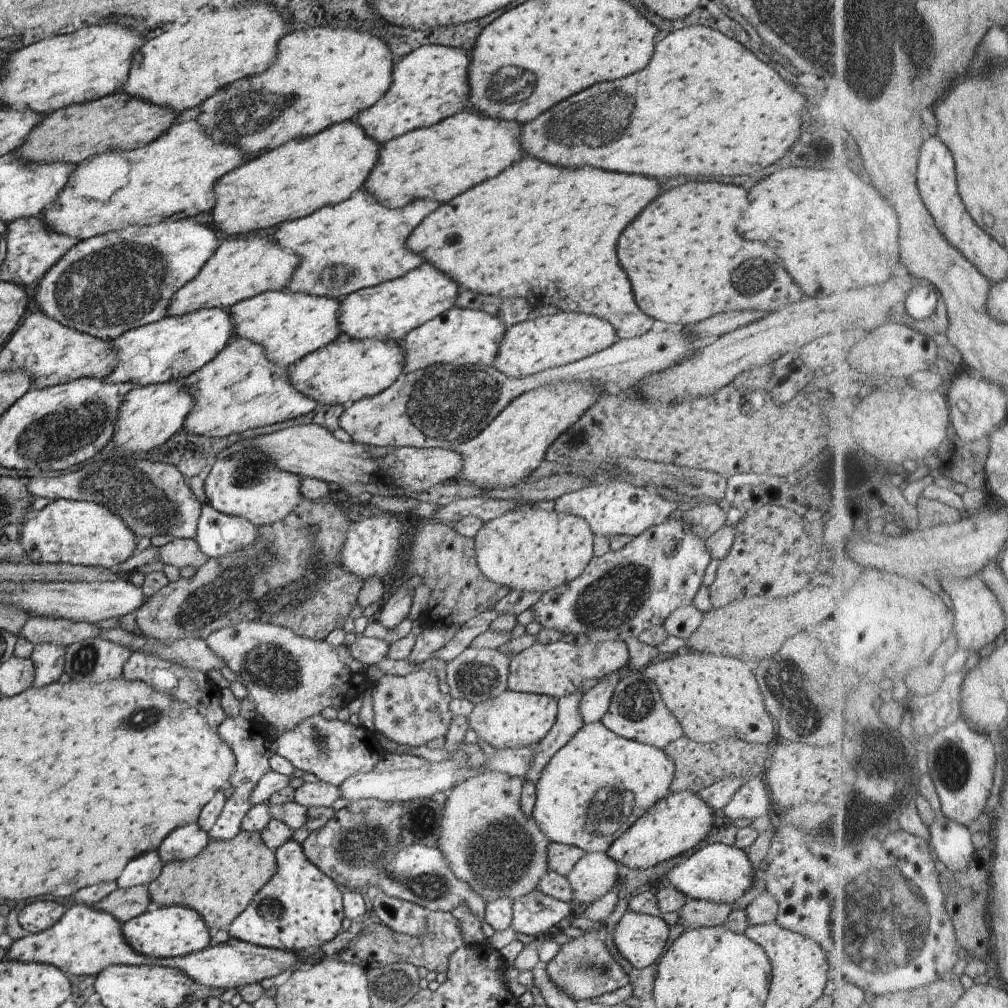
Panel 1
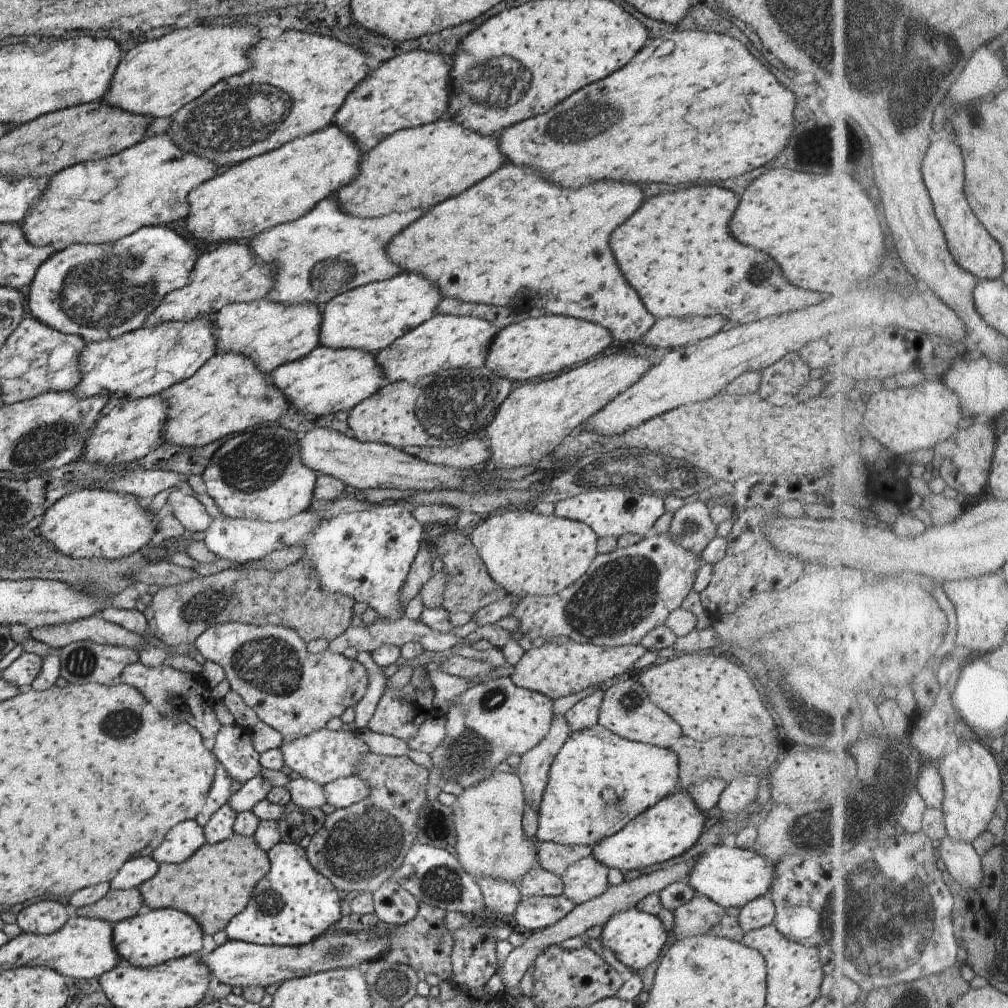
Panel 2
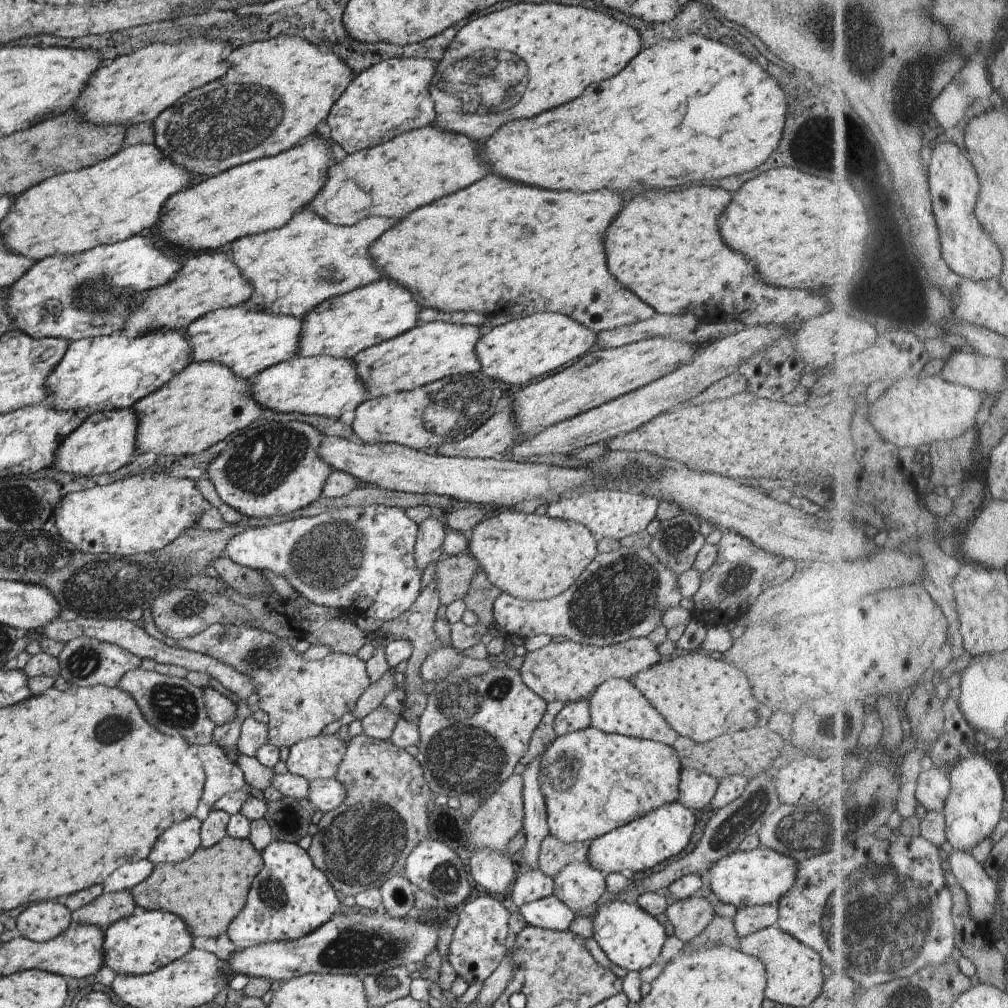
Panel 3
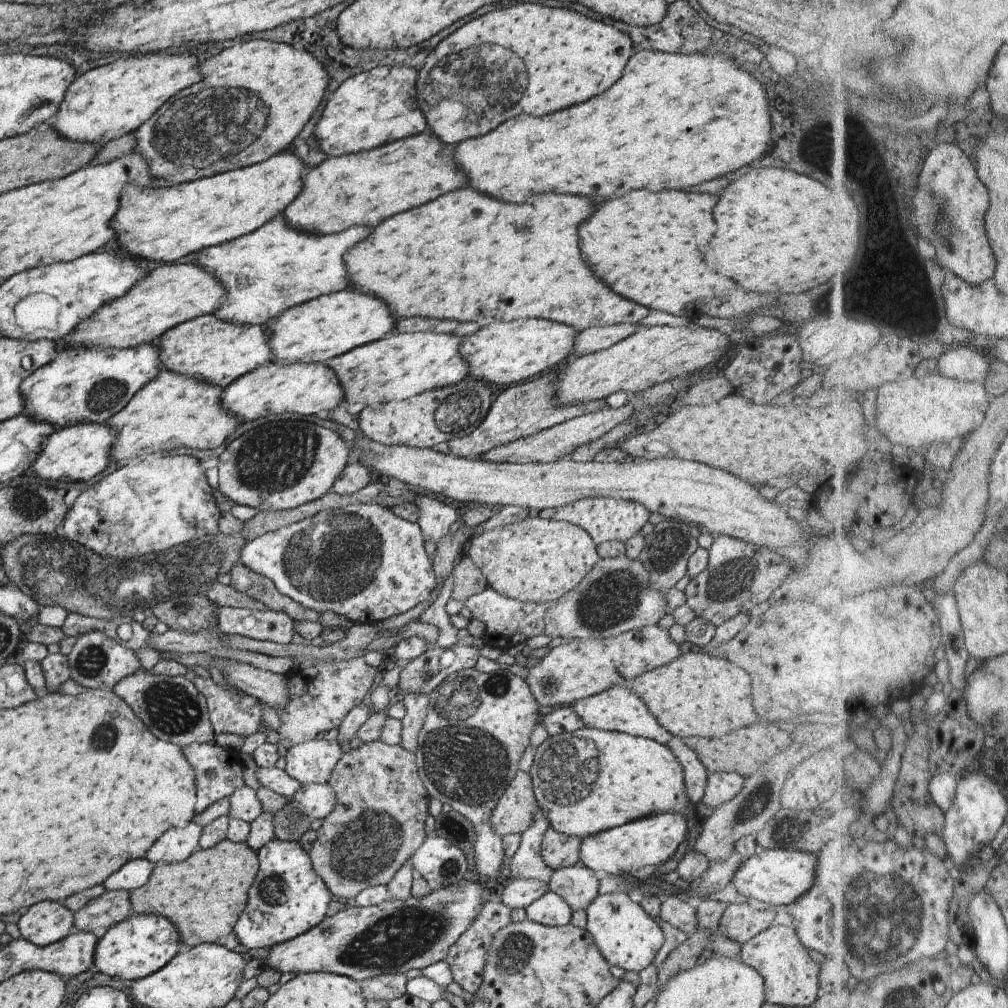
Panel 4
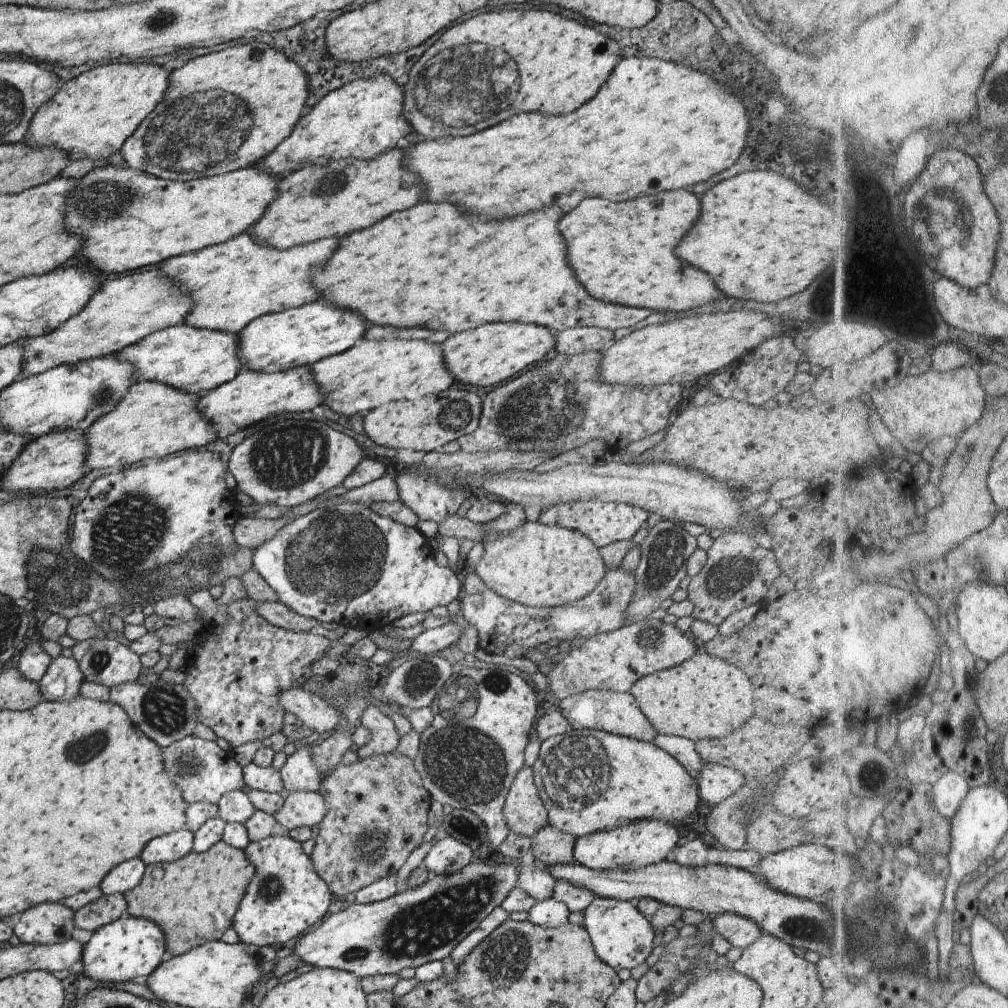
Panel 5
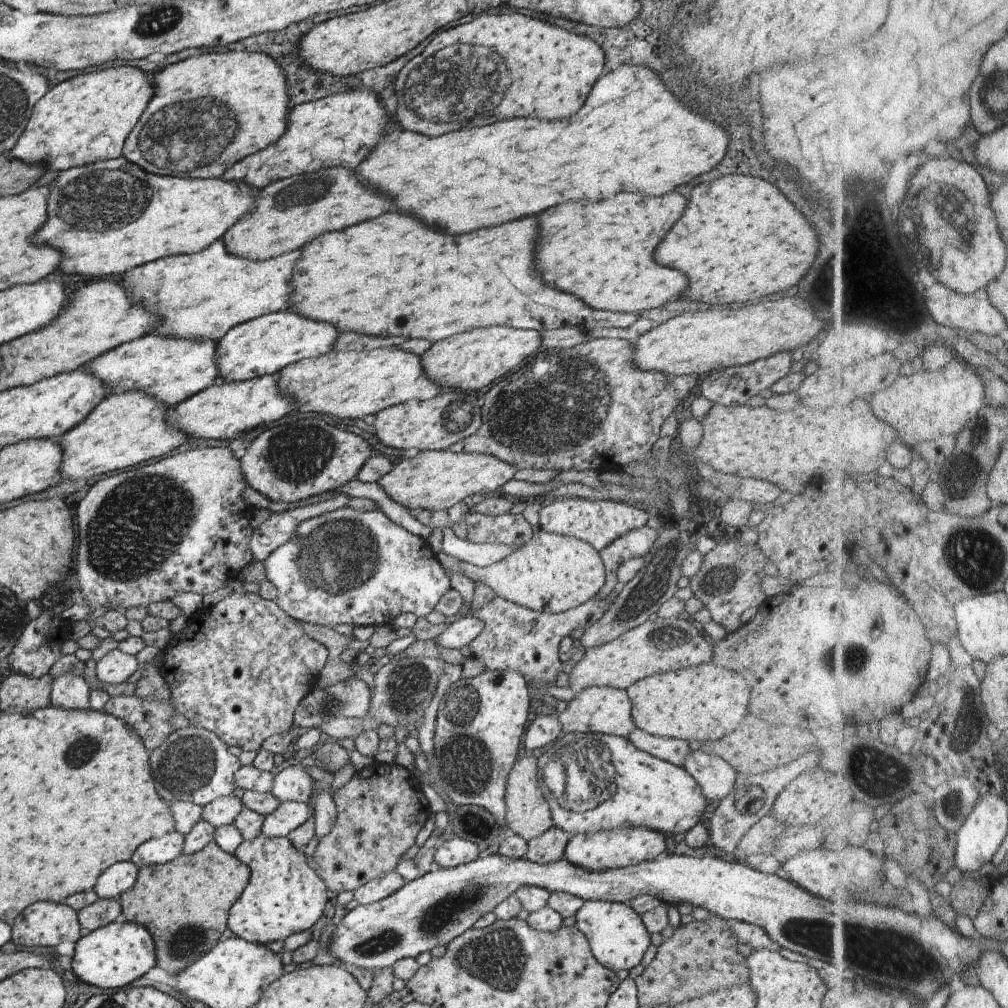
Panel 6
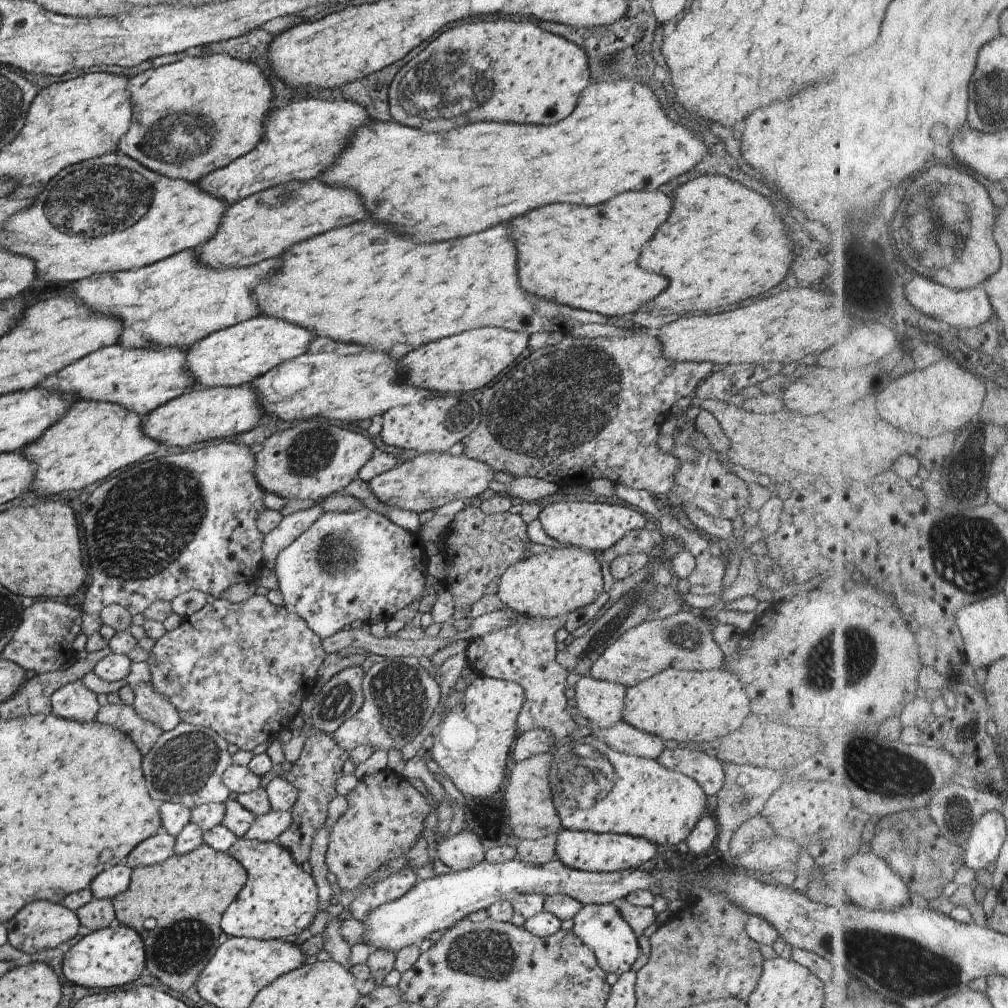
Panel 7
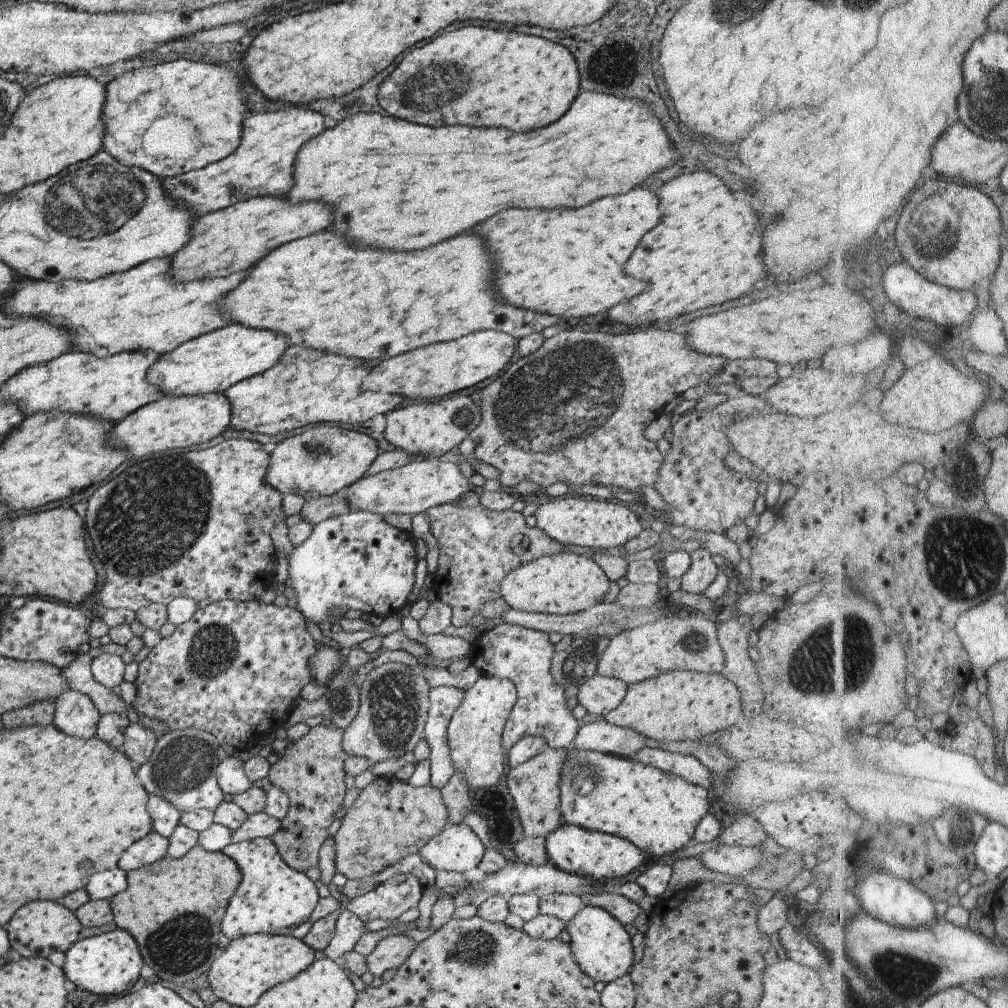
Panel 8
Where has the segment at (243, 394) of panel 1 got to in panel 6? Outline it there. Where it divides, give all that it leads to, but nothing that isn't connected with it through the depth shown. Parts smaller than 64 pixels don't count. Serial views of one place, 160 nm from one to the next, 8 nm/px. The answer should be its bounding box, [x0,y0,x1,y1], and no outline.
[55,390,190,479]

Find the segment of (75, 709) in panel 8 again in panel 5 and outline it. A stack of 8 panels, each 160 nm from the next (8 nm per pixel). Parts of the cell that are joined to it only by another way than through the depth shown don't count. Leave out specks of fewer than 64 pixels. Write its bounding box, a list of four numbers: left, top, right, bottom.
[37,656,83,701]

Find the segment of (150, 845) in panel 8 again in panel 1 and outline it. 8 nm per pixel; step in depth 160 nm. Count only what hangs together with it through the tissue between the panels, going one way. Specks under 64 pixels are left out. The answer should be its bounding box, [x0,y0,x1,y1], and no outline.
[157,824,208,863]

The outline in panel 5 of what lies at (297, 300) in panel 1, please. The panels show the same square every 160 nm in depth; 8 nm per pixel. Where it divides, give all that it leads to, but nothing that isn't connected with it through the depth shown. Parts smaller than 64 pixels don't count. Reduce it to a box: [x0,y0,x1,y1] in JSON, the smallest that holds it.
[113,326,241,394]

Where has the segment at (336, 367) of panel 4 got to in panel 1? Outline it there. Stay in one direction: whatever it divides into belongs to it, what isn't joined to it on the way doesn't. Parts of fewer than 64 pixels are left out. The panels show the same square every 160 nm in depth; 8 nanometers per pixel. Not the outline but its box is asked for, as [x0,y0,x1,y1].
[396,306,504,374]

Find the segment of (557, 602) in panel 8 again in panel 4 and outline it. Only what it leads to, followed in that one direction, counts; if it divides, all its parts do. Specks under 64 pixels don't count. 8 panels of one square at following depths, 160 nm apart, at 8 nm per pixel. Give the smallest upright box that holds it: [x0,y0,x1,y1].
[466,517,599,603]

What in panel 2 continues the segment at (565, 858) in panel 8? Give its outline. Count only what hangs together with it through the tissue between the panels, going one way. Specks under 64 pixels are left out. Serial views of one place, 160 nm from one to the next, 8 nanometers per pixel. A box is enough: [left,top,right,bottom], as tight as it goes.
[591,791,703,872]

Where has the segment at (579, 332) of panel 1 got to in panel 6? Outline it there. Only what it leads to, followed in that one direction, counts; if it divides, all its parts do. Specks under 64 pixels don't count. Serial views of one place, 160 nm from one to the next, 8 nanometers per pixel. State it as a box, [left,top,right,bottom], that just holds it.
[419,325,539,390]

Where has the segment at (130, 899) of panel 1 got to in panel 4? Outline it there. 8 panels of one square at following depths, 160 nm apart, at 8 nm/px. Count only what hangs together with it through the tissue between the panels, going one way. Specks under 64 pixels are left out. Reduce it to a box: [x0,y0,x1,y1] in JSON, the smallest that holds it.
[72,891,132,938]

